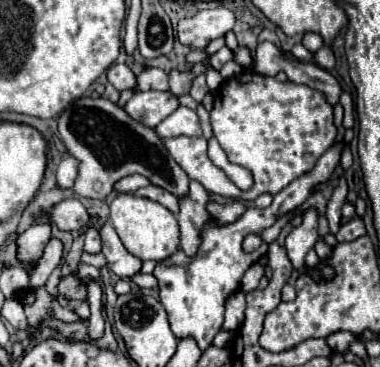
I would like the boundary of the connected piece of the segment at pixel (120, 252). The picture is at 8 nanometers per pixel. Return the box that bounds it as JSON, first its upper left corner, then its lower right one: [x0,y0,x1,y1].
[99,223,141,277]

